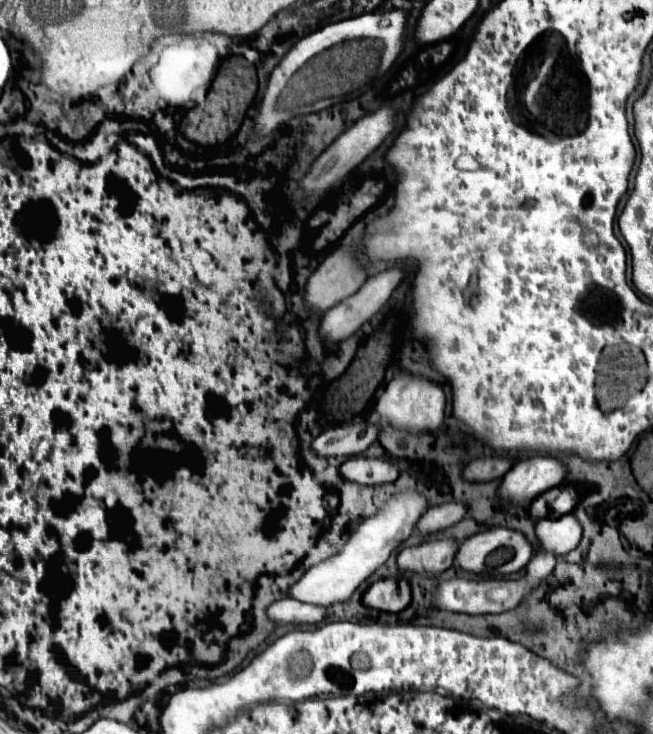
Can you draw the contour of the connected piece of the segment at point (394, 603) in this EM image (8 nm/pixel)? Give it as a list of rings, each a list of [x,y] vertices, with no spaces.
[[[387,577],[375,581],[363,595],[363,603],[371,609],[399,613],[411,601],[411,587],[405,577]]]

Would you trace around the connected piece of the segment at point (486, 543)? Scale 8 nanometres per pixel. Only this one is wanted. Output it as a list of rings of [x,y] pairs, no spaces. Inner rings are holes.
[[[493,527],[481,533],[475,533],[473,537],[469,537],[467,541],[463,541],[463,545],[457,551],[457,559],[455,563],[471,573],[489,573],[489,575],[509,575],[509,573],[517,573],[523,567],[527,567],[527,563],[533,557],[533,545],[529,543],[529,539],[515,529],[509,527]],[[497,555],[497,561],[491,565],[489,557]]]

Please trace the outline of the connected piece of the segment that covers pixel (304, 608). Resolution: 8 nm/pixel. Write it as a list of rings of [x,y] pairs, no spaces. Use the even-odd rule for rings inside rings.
[[[285,597],[275,601],[267,609],[267,615],[275,623],[319,623],[327,617],[327,607],[309,605],[309,603],[301,603],[297,599]]]

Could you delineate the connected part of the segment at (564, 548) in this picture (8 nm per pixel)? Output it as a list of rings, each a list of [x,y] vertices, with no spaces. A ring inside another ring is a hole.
[[[573,513],[557,519],[539,519],[535,525],[535,531],[543,549],[555,553],[557,557],[575,549],[583,535],[581,523]]]

